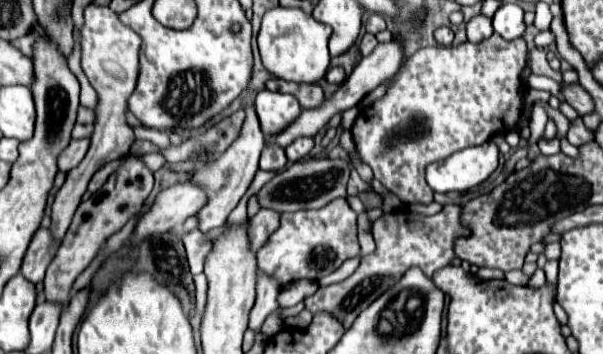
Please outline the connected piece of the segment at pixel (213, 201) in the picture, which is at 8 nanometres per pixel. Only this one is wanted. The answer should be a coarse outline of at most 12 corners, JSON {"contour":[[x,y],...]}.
{"contour":[[247,107],[237,141],[193,173],[199,227],[225,225],[259,169],[265,135]]}

